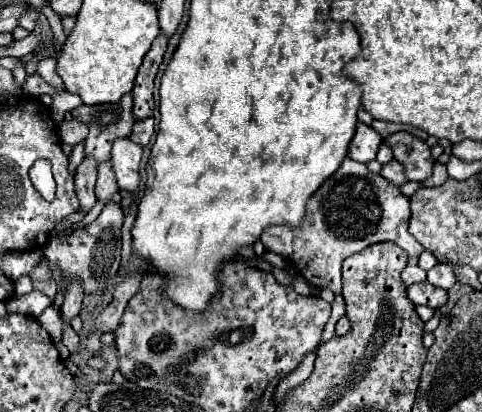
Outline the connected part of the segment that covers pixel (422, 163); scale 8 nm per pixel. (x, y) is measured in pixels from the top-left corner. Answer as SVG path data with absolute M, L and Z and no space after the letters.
M397 132L385 138L385 144L393 148L393 156L405 166L407 180L423 182L431 176L435 160L431 156L431 148L423 140L409 132Z

